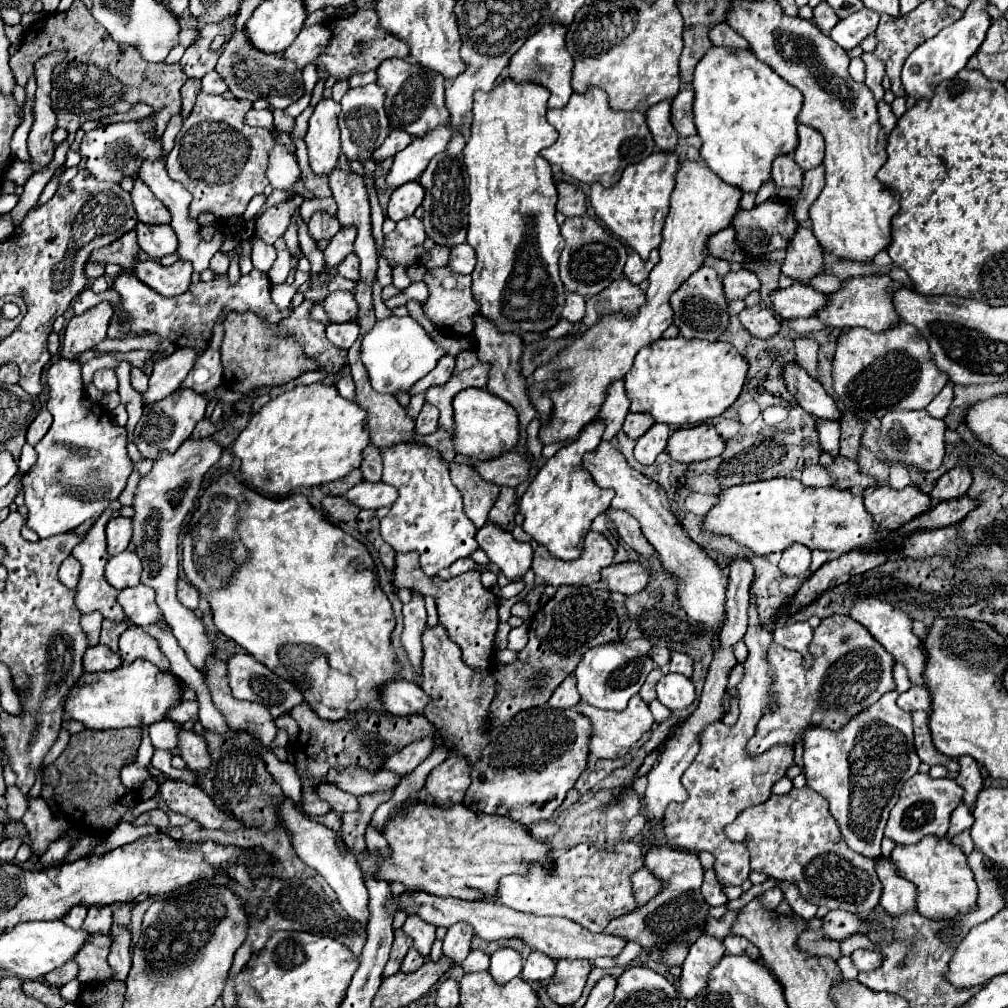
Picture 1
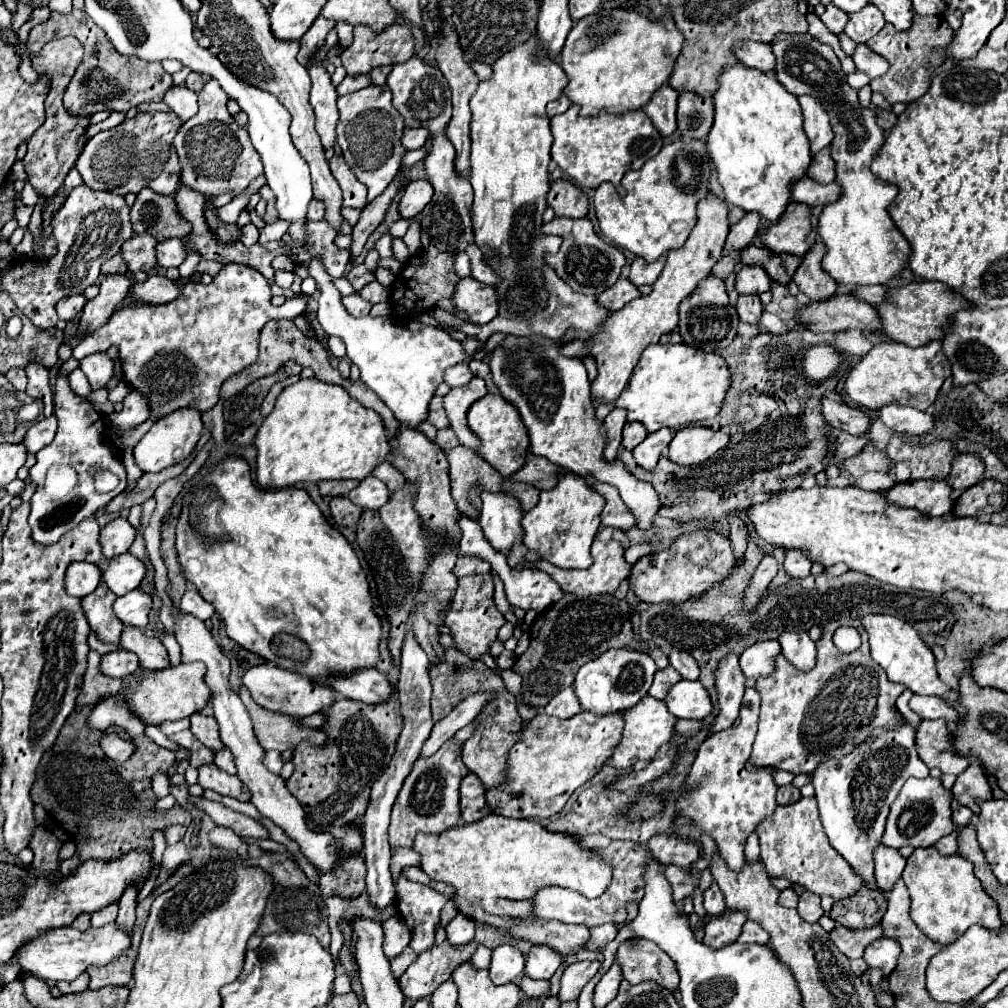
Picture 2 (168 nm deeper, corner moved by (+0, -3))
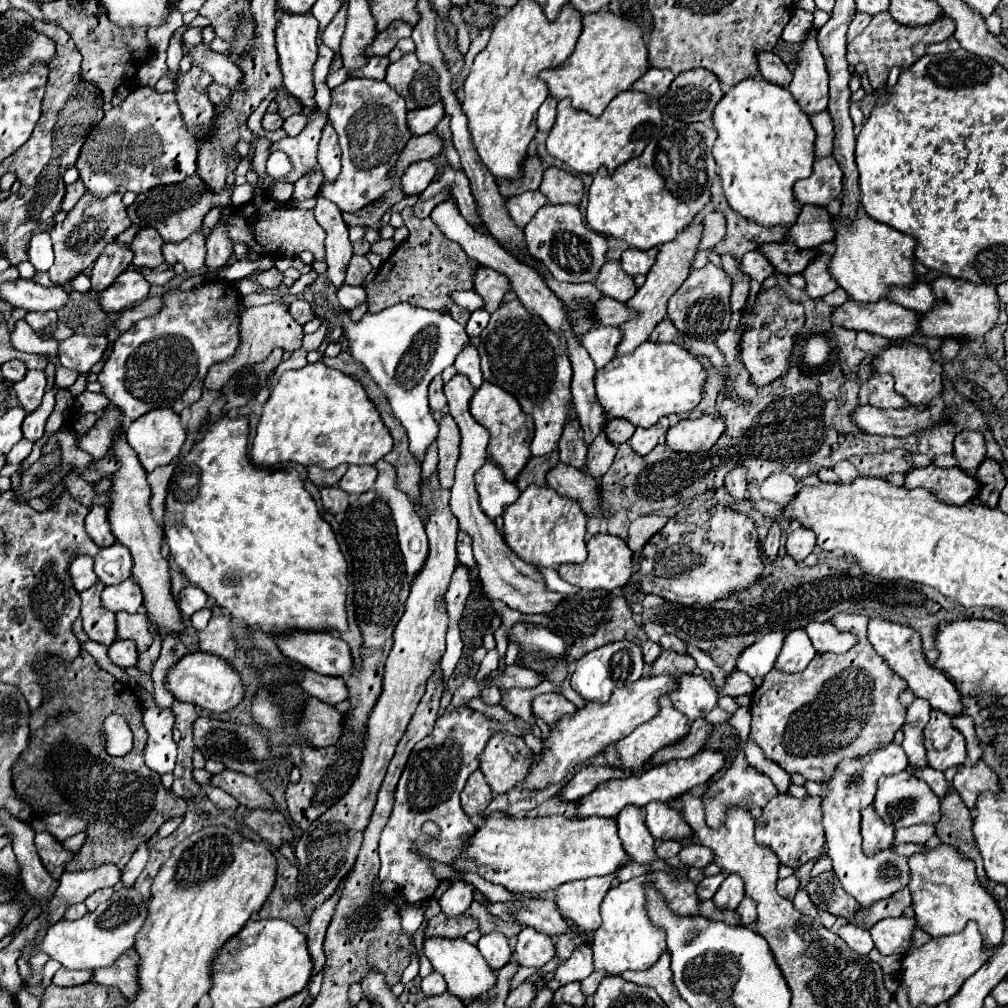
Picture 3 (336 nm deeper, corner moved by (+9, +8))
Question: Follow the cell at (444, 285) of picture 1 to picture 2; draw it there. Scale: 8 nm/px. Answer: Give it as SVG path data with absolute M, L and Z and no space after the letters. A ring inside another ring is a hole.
M472 277L460 279L456 285L456 295L452 297L458 311L468 315L476 325L486 325L498 315L498 293L494 287L484 285Z

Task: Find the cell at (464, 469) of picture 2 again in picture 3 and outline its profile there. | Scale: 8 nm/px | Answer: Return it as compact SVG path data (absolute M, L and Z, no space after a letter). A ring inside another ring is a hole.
M445 414L439 424L437 444L439 444L439 482L441 488L449 490L453 484L453 474L455 474L455 464L459 460L459 444L461 444L459 428L449 414Z

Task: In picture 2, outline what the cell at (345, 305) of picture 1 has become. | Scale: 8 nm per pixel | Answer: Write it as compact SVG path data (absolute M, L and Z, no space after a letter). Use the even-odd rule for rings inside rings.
M354 293L354 295L350 295L350 297L342 297L342 303L344 303L344 307L348 309L348 313L350 313L352 317L364 317L364 315L368 315L370 309L372 309L372 303L364 301L358 293Z

